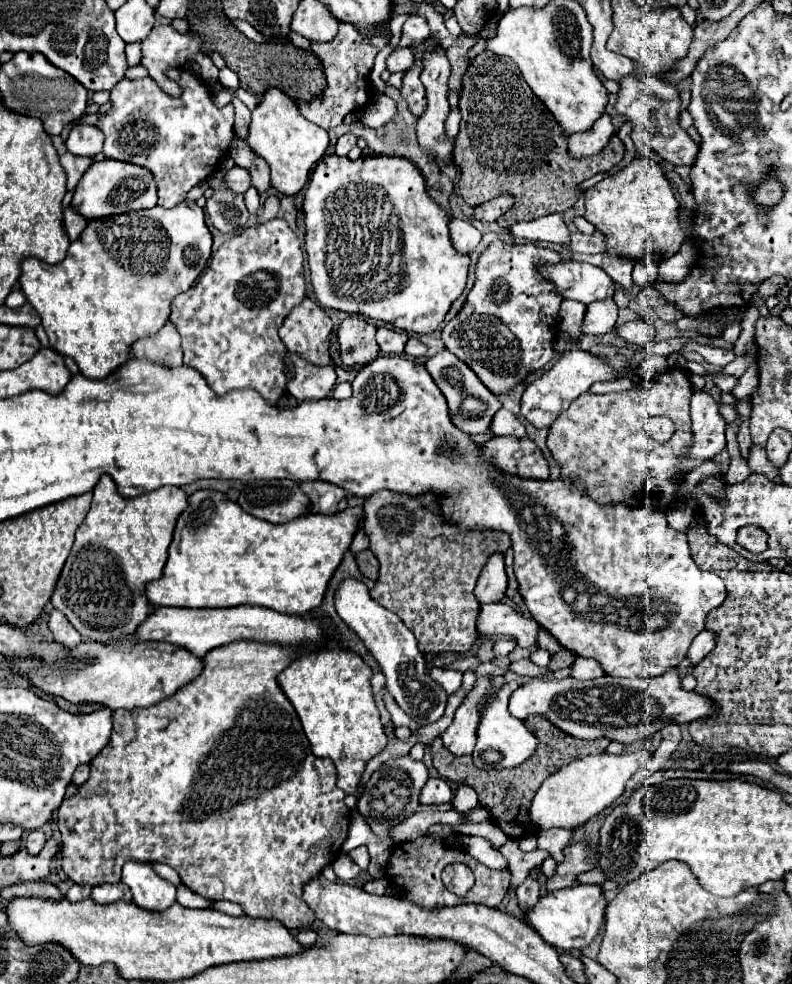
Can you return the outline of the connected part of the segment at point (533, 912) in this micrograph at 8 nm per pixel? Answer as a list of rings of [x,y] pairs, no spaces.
[[[578,884],[578,886],[546,892],[546,896],[542,896],[532,908],[524,912],[522,920],[530,924],[546,944],[558,950],[580,950],[596,938],[604,918],[604,910],[606,910],[606,900],[602,896],[602,888],[594,884],[592,886]]]

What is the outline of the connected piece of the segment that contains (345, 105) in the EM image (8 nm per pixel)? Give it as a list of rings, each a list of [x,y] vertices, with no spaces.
[[[340,24],[340,30],[338,30],[334,42],[326,42],[326,44],[314,42],[312,48],[324,62],[324,74],[326,74],[328,86],[320,98],[314,98],[312,102],[298,102],[298,108],[304,114],[304,118],[322,126],[324,130],[330,130],[330,128],[338,126],[346,114],[354,112],[356,108],[362,108],[370,100],[368,74],[374,66],[376,54],[386,44],[388,44],[388,38],[382,34],[374,34],[372,38],[366,38],[366,40],[360,38],[356,28],[352,28],[350,24]]]

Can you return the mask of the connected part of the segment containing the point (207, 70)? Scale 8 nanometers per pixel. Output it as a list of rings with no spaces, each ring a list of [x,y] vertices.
[[[156,26],[156,28],[148,34],[148,38],[142,42],[142,54],[144,54],[144,56],[142,56],[142,64],[144,64],[148,70],[144,70],[144,66],[138,64],[138,66],[126,70],[126,78],[130,78],[130,80],[146,78],[148,72],[150,72],[150,78],[154,78],[158,86],[164,92],[174,98],[178,98],[182,94],[182,88],[176,82],[170,80],[164,72],[166,72],[168,68],[182,68],[188,60],[194,60],[194,62],[200,64],[200,70],[202,70],[202,76],[204,76],[206,82],[218,82],[218,68],[212,64],[212,60],[210,60],[208,54],[200,52],[200,46],[202,46],[202,40],[200,40],[196,34],[192,34],[192,32],[188,32],[188,34],[178,34],[172,26]]]

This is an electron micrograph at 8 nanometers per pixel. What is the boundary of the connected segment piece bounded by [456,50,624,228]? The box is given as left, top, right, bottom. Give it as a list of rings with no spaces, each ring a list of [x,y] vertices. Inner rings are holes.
[[[490,50],[478,54],[464,74],[460,92],[460,112],[462,122],[460,132],[456,136],[456,166],[462,170],[462,178],[458,182],[458,192],[460,196],[464,196],[464,202],[468,206],[480,206],[480,202],[486,202],[488,198],[492,198],[492,194],[514,194],[516,206],[512,206],[508,214],[498,218],[498,224],[506,228],[520,220],[536,220],[552,212],[570,210],[582,196],[580,184],[598,172],[610,170],[624,156],[624,144],[618,136],[612,136],[612,142],[600,154],[596,154],[596,158],[582,158],[580,162],[568,158],[568,138],[560,138],[560,128],[556,126],[556,120],[552,118],[552,114],[548,114],[540,98],[536,98],[536,94],[524,82],[516,62],[506,56],[498,56]]]

